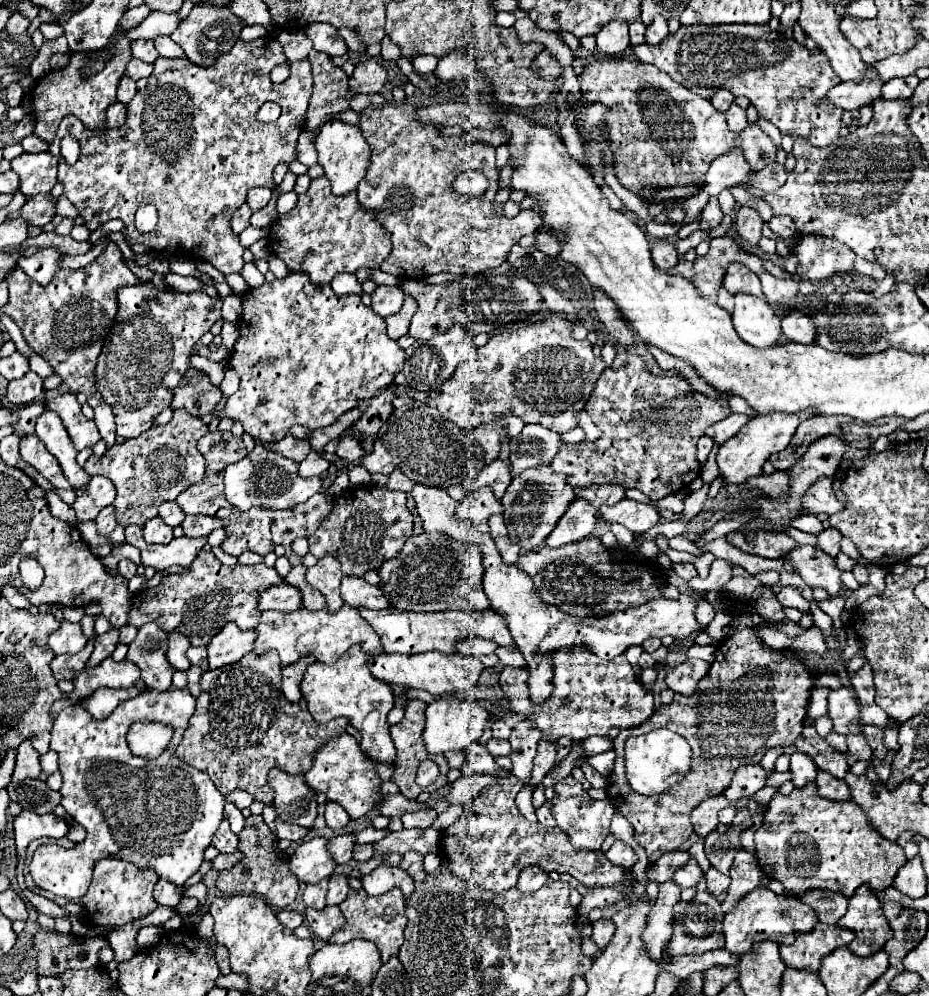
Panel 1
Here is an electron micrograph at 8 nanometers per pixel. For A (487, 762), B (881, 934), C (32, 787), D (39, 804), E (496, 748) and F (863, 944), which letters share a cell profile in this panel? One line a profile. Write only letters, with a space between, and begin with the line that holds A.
A
B F
C D
E

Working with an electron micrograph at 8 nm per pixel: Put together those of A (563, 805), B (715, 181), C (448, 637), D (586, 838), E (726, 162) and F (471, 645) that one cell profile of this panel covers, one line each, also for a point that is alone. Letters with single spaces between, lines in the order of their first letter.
A D
B E
C
F

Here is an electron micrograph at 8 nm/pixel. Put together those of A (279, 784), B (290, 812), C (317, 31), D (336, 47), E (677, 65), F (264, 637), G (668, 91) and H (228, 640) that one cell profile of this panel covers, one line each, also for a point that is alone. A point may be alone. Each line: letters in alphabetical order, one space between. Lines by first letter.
A B
C D
E
F
G
H

